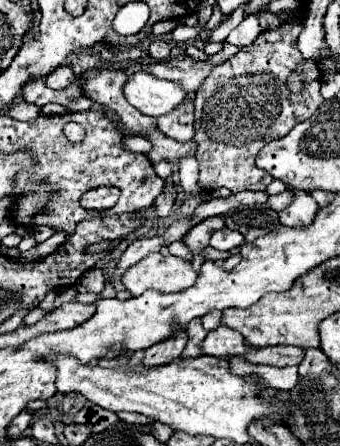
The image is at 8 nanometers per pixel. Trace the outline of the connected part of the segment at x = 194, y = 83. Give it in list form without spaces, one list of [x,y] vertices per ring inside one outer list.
[[[223,42],[221,52],[209,56],[205,62],[197,62],[191,56],[183,54],[183,56],[177,56],[177,58],[169,58],[161,64],[135,64],[135,66],[129,66],[125,72],[135,74],[137,70],[149,70],[157,78],[167,78],[167,80],[173,80],[177,84],[183,84],[183,90],[189,96],[193,96],[201,88],[207,74],[211,74],[211,70],[217,64],[223,64],[227,58],[231,58],[237,52],[239,52],[237,46],[233,46],[229,42]]]

